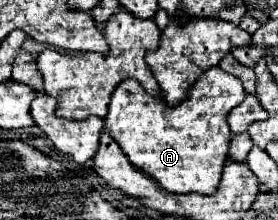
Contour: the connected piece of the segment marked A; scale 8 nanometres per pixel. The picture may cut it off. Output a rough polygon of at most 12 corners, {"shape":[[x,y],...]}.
{"shape":[[211,67],[171,107],[121,81],[105,125],[171,193],[211,195],[245,99]]}

